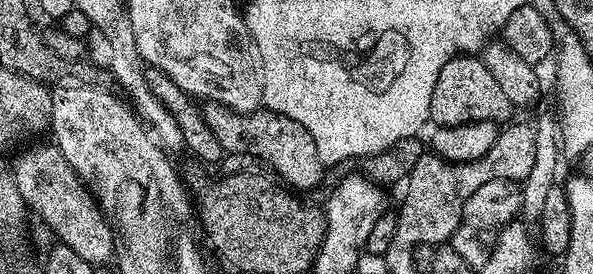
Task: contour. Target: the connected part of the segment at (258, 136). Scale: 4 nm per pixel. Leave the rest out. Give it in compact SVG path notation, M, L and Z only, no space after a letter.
M207 101L201 110L209 129L213 129L213 137L221 141L226 154L251 154L258 161L271 163L280 176L275 175L299 193L313 190L322 181L325 164L321 157L317 157L317 145L313 145L313 137L309 137L305 125L297 125L297 121L266 109L234 111L220 103Z

